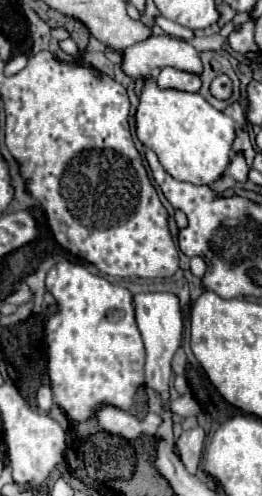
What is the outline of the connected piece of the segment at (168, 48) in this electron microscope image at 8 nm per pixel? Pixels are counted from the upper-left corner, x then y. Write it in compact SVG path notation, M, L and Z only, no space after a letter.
M153 36L123 54L123 72L131 78L143 78L153 68L177 68L201 76L203 64L199 52L185 40L171 36Z

